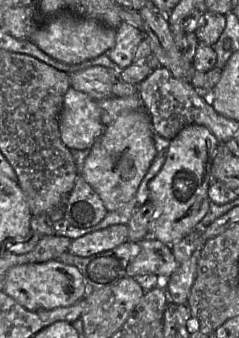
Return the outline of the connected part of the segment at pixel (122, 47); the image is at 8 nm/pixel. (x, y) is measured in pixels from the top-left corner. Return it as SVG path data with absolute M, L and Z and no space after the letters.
M122 21L121 25L116 30L114 47L104 54L107 54L117 66L117 70L123 70L133 63L135 50L143 38L143 31Z

